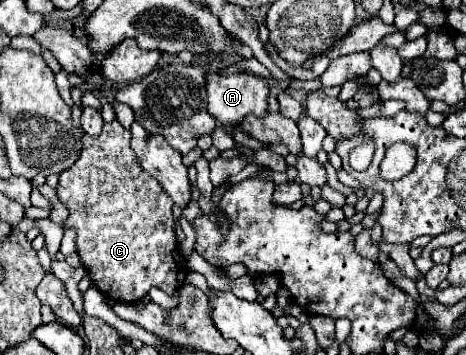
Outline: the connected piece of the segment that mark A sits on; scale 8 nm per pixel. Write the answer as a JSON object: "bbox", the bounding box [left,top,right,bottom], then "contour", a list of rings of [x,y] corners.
{"bbox":[206,71,270,129],"contour":[[[208,71],[206,89],[208,89],[208,111],[218,121],[218,125],[222,125],[222,127],[236,129],[244,123],[246,115],[252,113],[256,117],[264,117],[268,113],[270,87],[264,79],[252,77],[252,73],[238,73],[238,75],[220,77],[218,73]]]}

